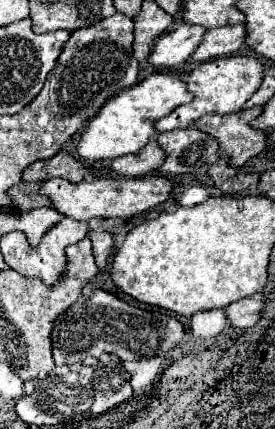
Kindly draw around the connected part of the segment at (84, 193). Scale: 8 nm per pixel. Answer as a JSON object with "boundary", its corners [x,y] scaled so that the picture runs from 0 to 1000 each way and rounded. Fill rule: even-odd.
{"boundary":[[[538,406],[524,415],[349,415],[335,424],[247,424],[233,415],[182,415],[153,429],[145,452],[182,462],[182,480],[233,503],[320,517],[335,508],[480,508],[538,485],[604,471],[625,429],[596,410]]]}

